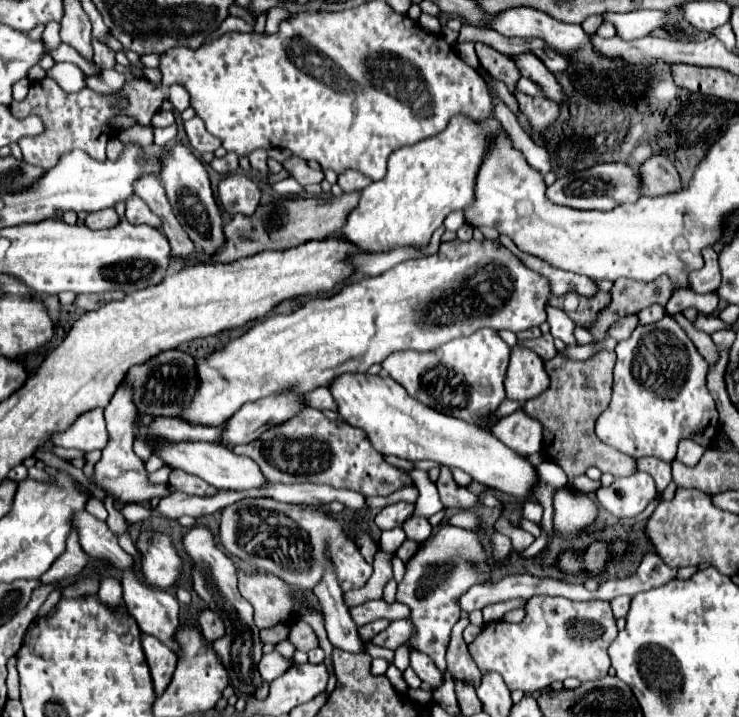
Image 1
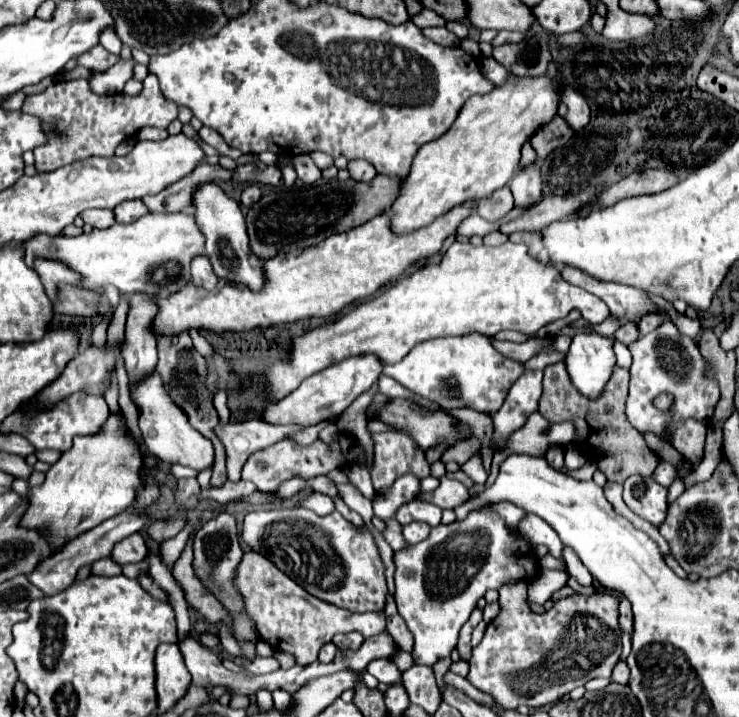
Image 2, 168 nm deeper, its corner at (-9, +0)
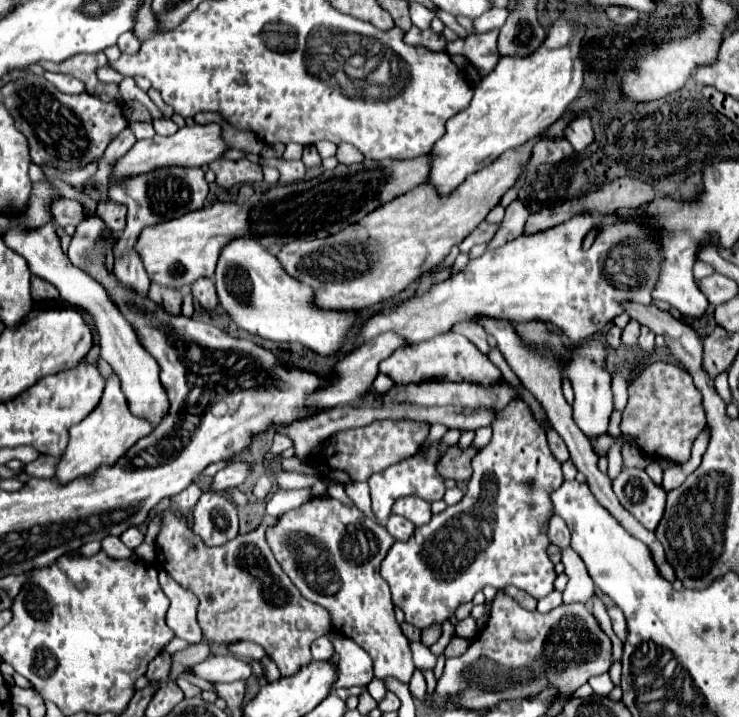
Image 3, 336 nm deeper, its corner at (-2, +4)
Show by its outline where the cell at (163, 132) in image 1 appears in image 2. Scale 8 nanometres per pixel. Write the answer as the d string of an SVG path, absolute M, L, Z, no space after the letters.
M143 128L137 136L139 136L139 140L163 140L169 136L169 132L159 130L159 128Z

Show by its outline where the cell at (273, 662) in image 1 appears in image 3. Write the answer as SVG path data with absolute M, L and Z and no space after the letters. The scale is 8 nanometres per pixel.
M230 654L226 656L210 656L208 660L196 664L192 668L194 676L208 680L212 684L220 682L236 682L236 680L246 680L252 674L252 666L244 660L238 660Z

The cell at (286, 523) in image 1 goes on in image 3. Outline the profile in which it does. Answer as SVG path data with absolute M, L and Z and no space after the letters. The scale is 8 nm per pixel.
M312 498L300 508L280 516L278 524L266 532L266 540L278 564L294 582L294 586L302 592L302 596L318 606L324 606L332 616L332 628L340 634L346 634L346 638L352 638L360 648L364 648L370 654L370 658L374 660L374 676L380 680L392 676L408 684L416 666L412 662L408 638L402 634L394 618L390 588L378 574L382 558L394 544L394 538L388 534L388 530L380 522L374 522L368 516L364 516L356 506L346 506L334 498Z

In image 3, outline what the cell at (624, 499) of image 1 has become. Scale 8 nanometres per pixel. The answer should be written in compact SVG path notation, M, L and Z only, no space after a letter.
M622 468L612 486L620 504L646 530L654 532L666 506L664 488L656 486L642 468Z

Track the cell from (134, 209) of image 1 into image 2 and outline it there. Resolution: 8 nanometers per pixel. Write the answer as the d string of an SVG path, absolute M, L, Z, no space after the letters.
M141 200L123 202L123 204L119 204L113 212L115 212L115 220L117 220L117 222L133 222L133 220L139 220L141 216L149 214L147 206L143 206Z

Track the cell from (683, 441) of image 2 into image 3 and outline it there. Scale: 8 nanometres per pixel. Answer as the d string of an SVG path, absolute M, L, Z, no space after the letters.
M656 362L650 364L630 386L628 404L622 414L620 432L634 438L634 444L650 456L650 460L668 460L684 464L690 460L690 450L696 436L706 428L706 414L700 392L692 376L678 364Z

